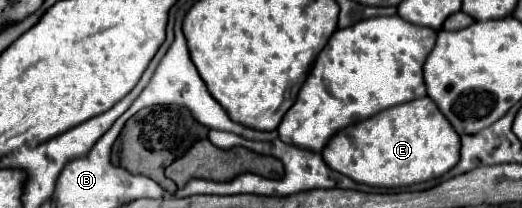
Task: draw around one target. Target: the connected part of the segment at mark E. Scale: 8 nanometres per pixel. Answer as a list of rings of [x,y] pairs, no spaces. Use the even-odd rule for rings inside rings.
[[[422,97],[380,111],[360,123],[344,127],[332,135],[332,143],[322,149],[322,159],[334,171],[356,183],[398,189],[424,183],[448,173],[460,159],[460,137],[440,115],[432,99]]]

